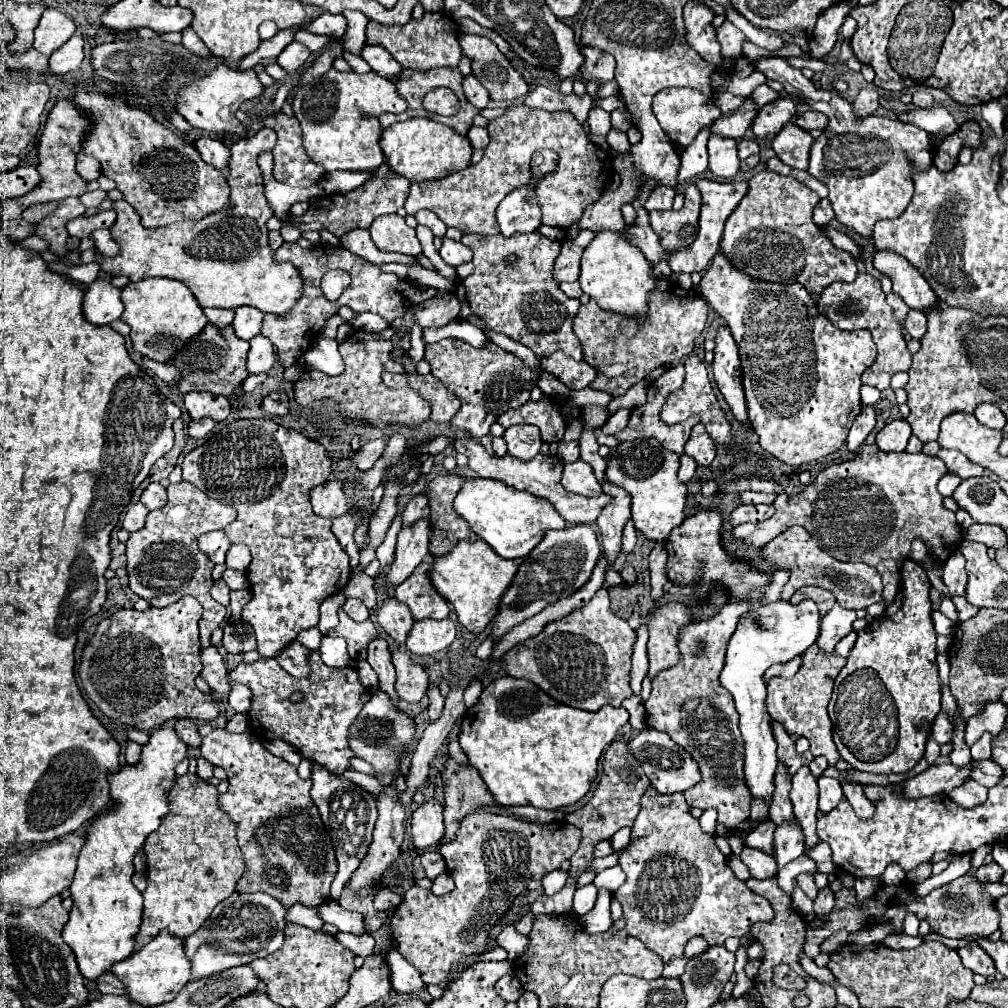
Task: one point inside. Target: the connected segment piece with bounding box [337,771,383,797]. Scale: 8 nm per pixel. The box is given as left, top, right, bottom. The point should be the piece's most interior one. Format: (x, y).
(370, 783)

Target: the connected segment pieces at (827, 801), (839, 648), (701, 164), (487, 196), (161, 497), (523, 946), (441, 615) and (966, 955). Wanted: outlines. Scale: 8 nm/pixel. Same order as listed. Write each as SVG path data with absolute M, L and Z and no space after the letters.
M819 777L819 811L831 811L843 799L843 789L837 779Z
M849 633L847 637L843 637L843 639L835 645L835 653L837 653L839 657L847 657L849 651L851 651L851 647L853 647L853 643L855 643L855 639L857 639L857 633Z
M709 127L695 137L695 141L679 153L679 171L677 171L677 183L695 179L699 173L707 169L707 139L709 139Z
M515 101L503 117L489 121L487 131L491 143L477 165L469 165L467 169L443 179L411 183L409 197L405 201L405 211L409 215L415 215L419 209L431 209L447 227L455 227L461 233L497 235L497 205L511 191L529 185L531 155L539 149L553 149L559 155L557 169L535 181L535 195L543 213L541 223L569 229L581 219L587 205L599 201L603 185L607 185L607 179L613 173L611 157L599 145L587 139L581 123L569 111L549 113L541 109L529 109L521 101Z
M149 483L149 487L141 493L141 503L153 511L153 509L159 509L167 503L167 493L165 493L165 487L163 483Z
M507 925L497 937L497 945L509 953L509 961L515 961L517 957L521 957L527 951L529 935L517 933L517 929L513 925Z
M427 555L421 565L399 585L395 587L395 599L405 603L415 621L421 619L445 619L449 615L447 601L439 597L439 593L429 583L429 569L431 569L431 555Z
M969 945L969 947L963 947L959 949L959 957L963 961L963 965L967 969L971 969L973 973L979 973L983 977L991 977L995 975L995 965L993 965L993 959L977 945Z

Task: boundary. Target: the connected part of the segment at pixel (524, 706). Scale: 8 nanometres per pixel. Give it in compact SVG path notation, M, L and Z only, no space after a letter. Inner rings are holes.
M499 677L491 681L479 701L467 709L459 743L469 763L479 771L481 779L495 795L495 801L501 805L533 805L539 809L557 809L577 803L591 787L597 775L597 761L603 749L615 739L617 731L629 721L625 707L605 705L599 711L573 709L569 705L557 703L547 693L537 691L531 681Z

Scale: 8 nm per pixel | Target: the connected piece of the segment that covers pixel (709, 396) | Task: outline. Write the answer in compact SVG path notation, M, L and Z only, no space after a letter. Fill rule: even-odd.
M689 355L689 357L685 359L685 371L687 371L687 375L685 375L685 385L683 385L683 389L671 393L666 399L660 411L661 419L668 425L673 425L685 421L685 419L691 417L691 415L699 415L699 417L701 417L701 423L705 425L705 429L707 429L709 437L713 439L713 443L715 443L715 445L729 445L731 439L733 439L733 429L731 429L731 423L729 423L727 417L725 417L725 411L721 409L721 405L719 405L719 401L717 401L717 397L715 397L715 391L713 391L713 387L711 387L711 383L709 383L705 365L701 363L699 357Z

